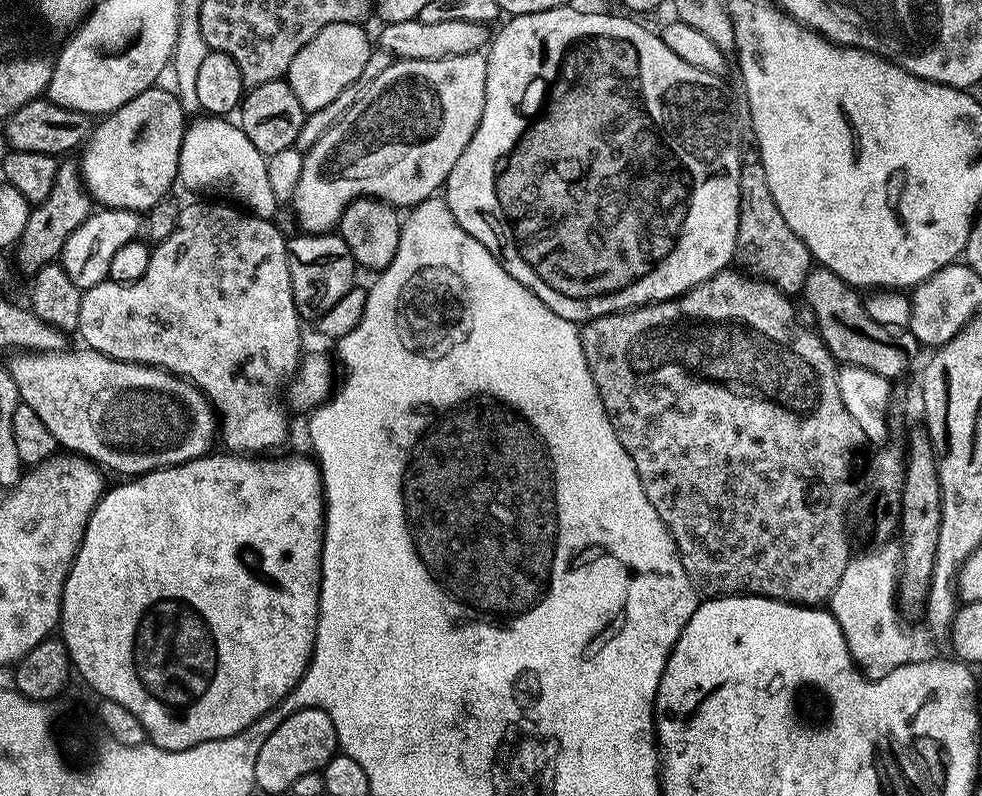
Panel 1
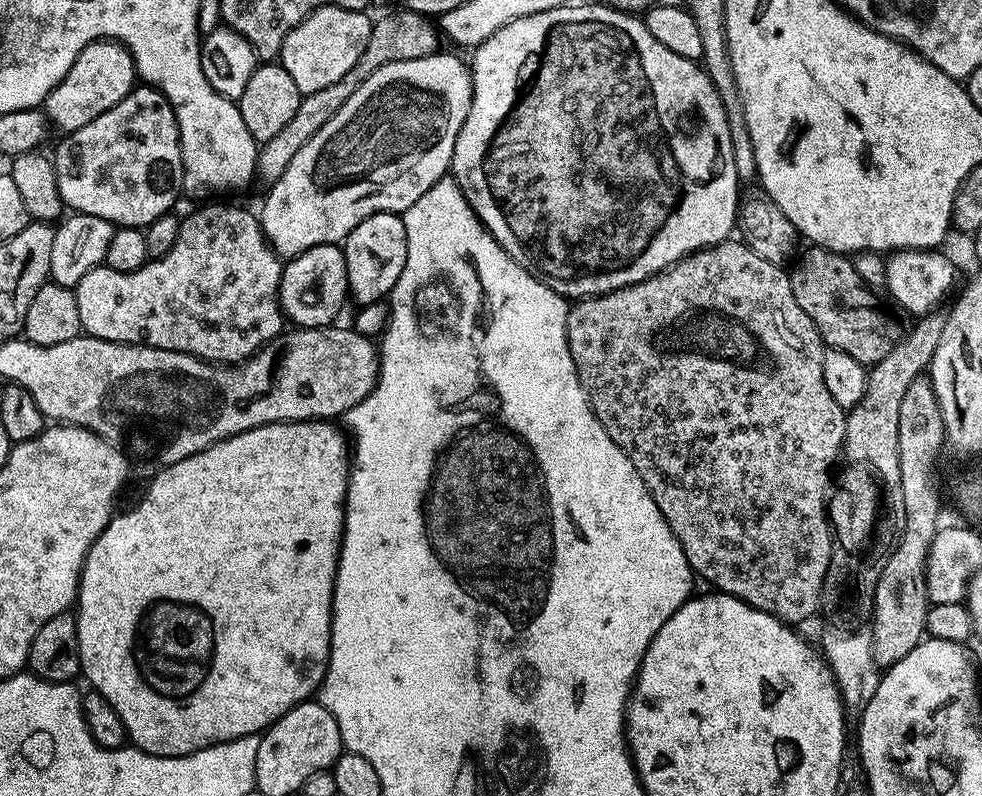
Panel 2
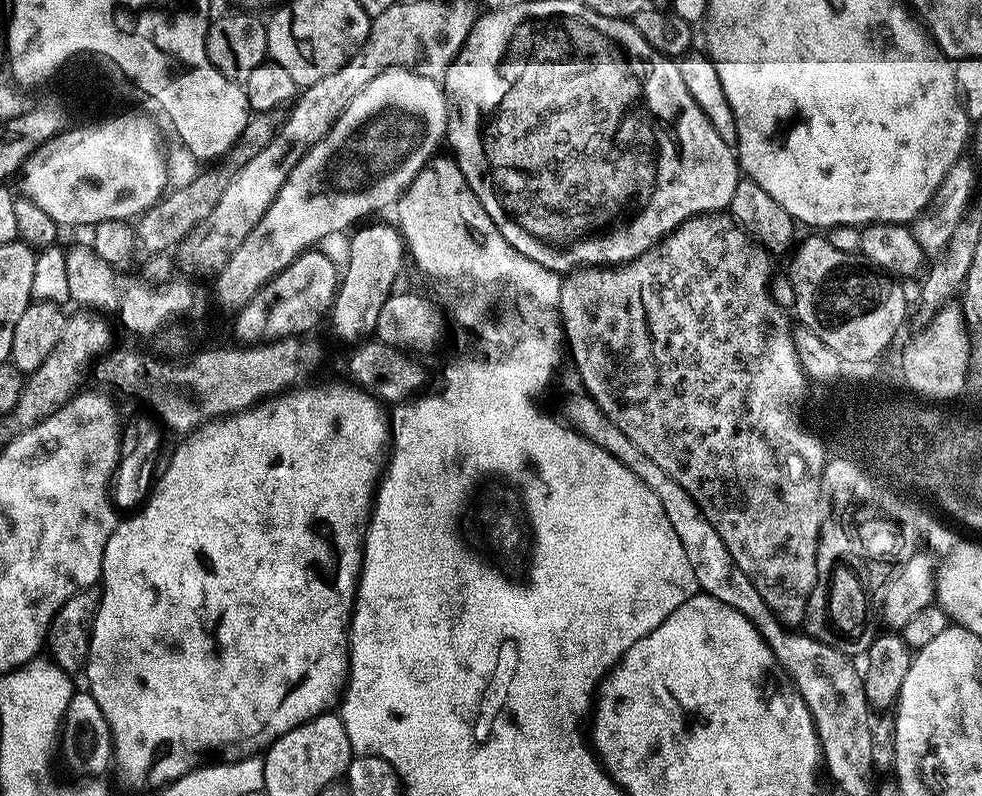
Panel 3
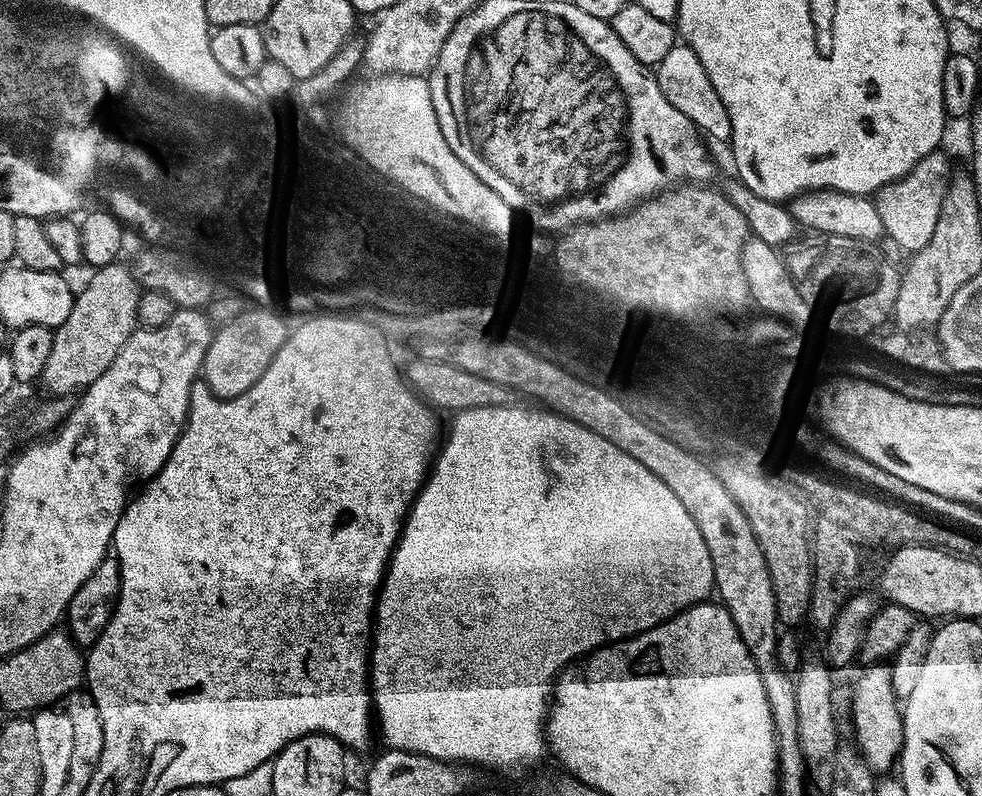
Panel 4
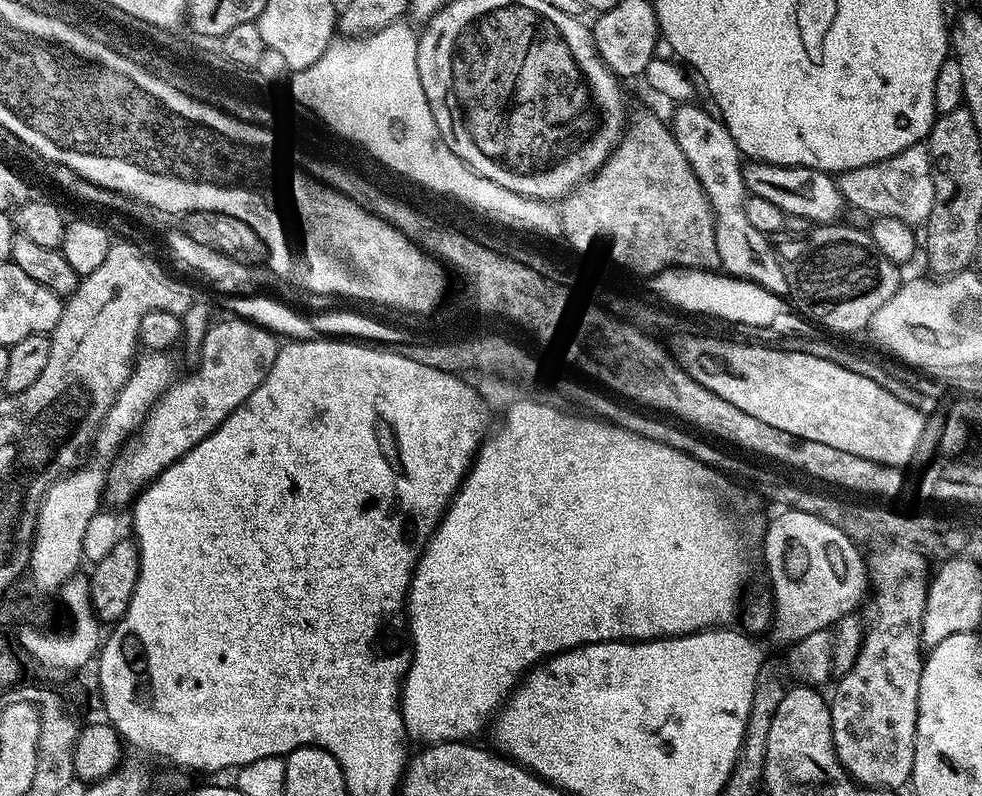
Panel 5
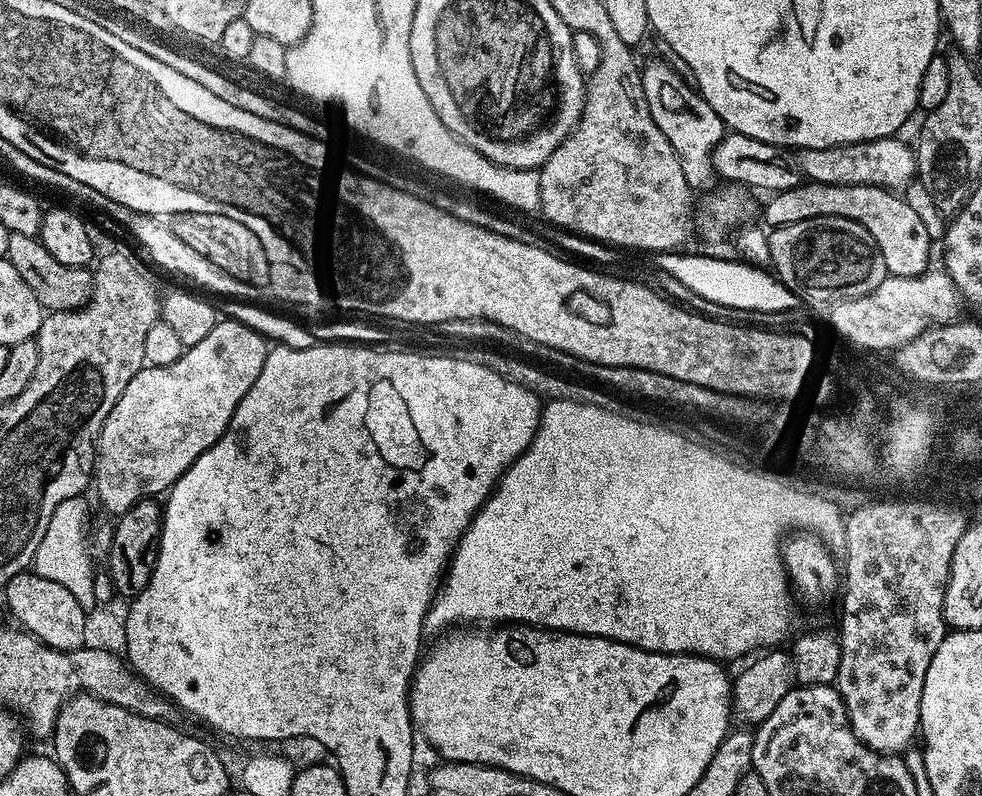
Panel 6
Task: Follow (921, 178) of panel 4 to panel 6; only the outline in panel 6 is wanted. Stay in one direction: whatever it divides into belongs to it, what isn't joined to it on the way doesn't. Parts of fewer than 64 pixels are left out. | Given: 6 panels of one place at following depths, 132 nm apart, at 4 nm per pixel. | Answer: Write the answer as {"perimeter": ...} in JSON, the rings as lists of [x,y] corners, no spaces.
{"perimeter":[[[886,135],[881,140],[863,140],[857,144],[839,144],[833,148],[806,148],[799,153],[803,175],[813,184],[830,186],[878,186],[904,190],[917,179],[916,153],[911,143]]]}

